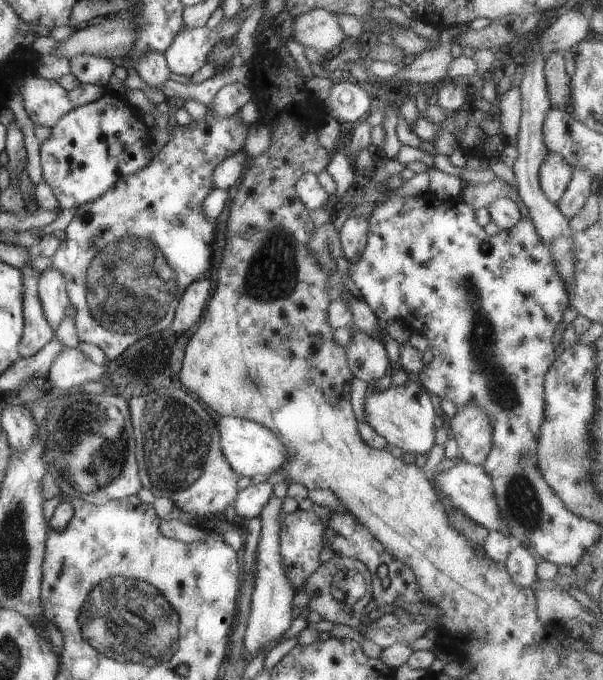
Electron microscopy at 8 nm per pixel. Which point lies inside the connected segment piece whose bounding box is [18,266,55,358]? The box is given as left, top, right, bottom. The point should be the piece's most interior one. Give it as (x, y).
(37, 332)

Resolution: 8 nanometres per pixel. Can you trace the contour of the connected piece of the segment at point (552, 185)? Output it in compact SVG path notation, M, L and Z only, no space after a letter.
M547 152L539 168L539 183L550 202L555 205L563 197L572 178L571 166L559 154Z

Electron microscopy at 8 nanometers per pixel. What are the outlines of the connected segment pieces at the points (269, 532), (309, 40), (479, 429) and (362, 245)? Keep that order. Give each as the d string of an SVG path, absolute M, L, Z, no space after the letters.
M272 495L262 508L259 516L261 517L261 535L256 550L255 564L255 583L250 601L250 612L248 617L247 629L244 635L245 647L254 656L262 646L276 640L290 628L294 620L292 613L292 599L295 595L293 586L289 581L287 572L284 568L283 558L280 552L280 529L283 498Z
M315 8L302 13L292 23L293 40L324 53L341 46L345 36L336 16L324 9Z
M466 405L459 408L452 418L447 418L450 435L458 443L458 452L465 462L473 465L483 465L492 448L492 427L487 417L489 414L480 405Z
M357 215L345 221L339 230L343 254L350 263L355 263L366 248L368 240L367 216Z

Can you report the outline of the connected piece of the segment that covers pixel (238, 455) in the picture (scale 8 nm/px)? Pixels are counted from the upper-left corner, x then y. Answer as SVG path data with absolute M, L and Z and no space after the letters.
M224 415L217 422L217 432L220 433L221 449L224 458L236 474L256 476L256 474L272 474L287 461L287 448L281 440L265 426L242 417Z

